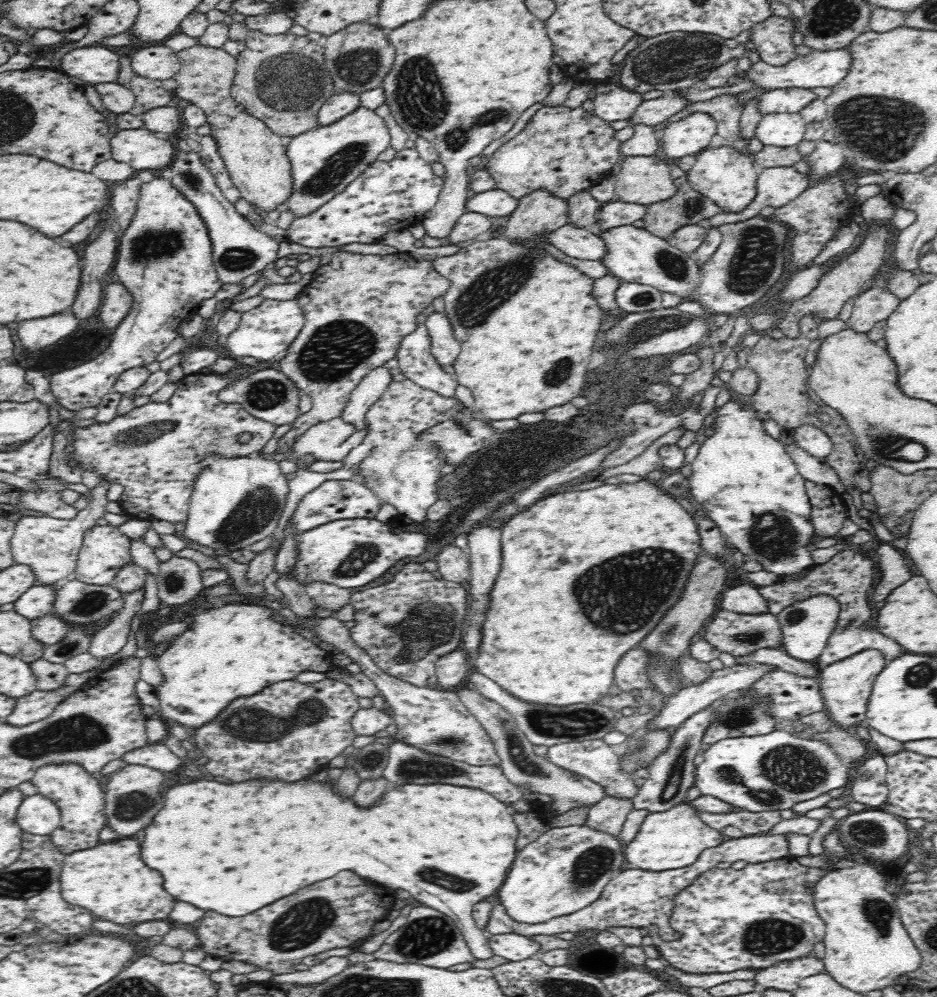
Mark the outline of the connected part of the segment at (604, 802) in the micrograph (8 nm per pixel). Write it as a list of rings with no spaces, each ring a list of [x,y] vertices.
[[[605,796],[590,806],[583,825],[618,839],[626,816],[631,810],[631,800]]]

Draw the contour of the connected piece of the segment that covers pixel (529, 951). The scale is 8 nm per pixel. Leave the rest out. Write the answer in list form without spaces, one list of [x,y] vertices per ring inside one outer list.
[[[496,934],[489,936],[490,948],[496,956],[518,962],[539,956],[539,944],[532,939],[516,934]]]

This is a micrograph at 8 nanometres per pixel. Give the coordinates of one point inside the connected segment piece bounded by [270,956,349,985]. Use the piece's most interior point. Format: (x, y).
(332, 966)

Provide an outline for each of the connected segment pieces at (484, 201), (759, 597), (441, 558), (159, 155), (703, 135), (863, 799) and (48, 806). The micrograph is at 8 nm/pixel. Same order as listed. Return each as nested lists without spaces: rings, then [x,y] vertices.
[[[493,189],[477,192],[465,202],[466,212],[478,212],[497,219],[499,216],[508,217],[515,210],[518,201],[506,191]]]
[[[742,584],[725,589],[721,595],[720,608],[736,614],[758,614],[770,613],[768,599],[758,591],[755,585]]]
[[[448,544],[441,548],[434,560],[444,580],[455,583],[469,580],[471,566],[466,549]]]
[[[144,128],[120,130],[110,139],[110,148],[114,159],[129,164],[136,172],[168,166],[176,153],[168,139],[157,138],[154,132]]]
[[[697,111],[670,123],[659,132],[658,138],[662,142],[665,159],[671,160],[686,154],[696,154],[709,147],[716,133],[716,119],[706,112]]]
[[[883,755],[865,761],[859,768],[849,799],[864,804],[867,809],[886,804],[889,790],[886,782],[887,764]]]
[[[37,793],[22,800],[16,814],[16,822],[24,833],[50,835],[60,827],[60,809],[52,799]]]

